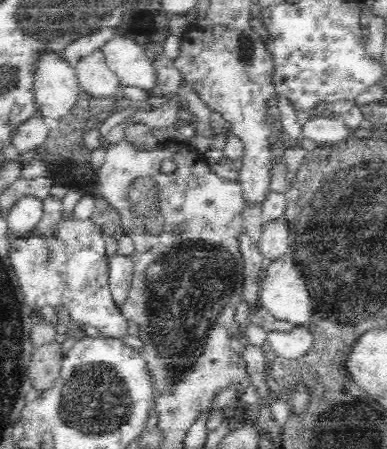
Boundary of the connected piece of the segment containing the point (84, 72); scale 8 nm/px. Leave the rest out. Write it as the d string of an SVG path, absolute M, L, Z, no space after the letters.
M100 50L84 57L76 65L75 74L80 92L84 95L96 99L110 99L120 95L122 85L106 65Z

